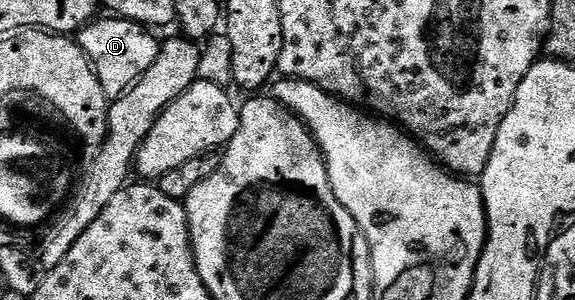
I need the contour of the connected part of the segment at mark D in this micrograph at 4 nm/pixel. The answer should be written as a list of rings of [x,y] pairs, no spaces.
[[[95,18],[77,33],[78,44],[94,66],[94,73],[100,78],[100,86],[104,86],[104,94],[117,98],[127,92],[156,62],[156,54],[160,43],[159,37],[151,29],[121,18],[102,20]]]

